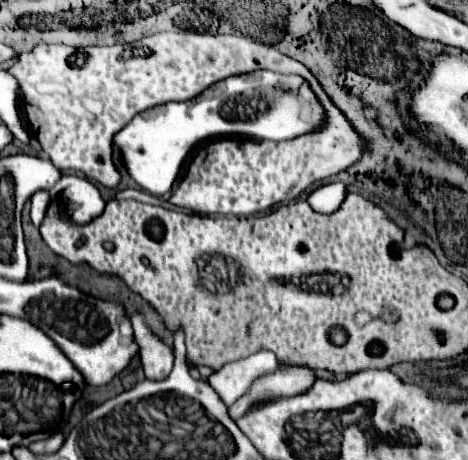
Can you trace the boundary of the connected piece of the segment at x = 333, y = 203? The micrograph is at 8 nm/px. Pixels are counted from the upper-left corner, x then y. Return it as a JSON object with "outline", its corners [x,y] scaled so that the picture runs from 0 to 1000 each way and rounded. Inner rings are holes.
{"outline":[[[701,398],[701,402],[671,411],[654,437],[675,463],[709,467],[714,459],[722,459],[722,450],[731,450],[735,433],[739,433],[739,402],[735,398]]]}

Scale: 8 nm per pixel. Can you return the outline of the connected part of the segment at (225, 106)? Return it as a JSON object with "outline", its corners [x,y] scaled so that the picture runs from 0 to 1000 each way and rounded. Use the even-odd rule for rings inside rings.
{"outline":[[[564,150],[474,172],[406,220],[372,220],[312,237],[244,298],[244,311],[261,333],[278,385],[303,411],[342,428],[368,411],[410,320],[436,302],[513,293],[620,307],[679,285],[692,267],[697,241],[650,167]]]}

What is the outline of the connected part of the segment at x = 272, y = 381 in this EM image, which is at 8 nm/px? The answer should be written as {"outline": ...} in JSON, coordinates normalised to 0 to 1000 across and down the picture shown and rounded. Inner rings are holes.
{"outline":[[[598,789],[585,811],[551,820],[526,859],[517,859],[500,880],[491,880],[491,898],[500,911],[521,902],[543,872],[585,867],[585,863],[624,863],[645,850],[658,850],[675,833],[675,807],[662,798],[628,798]]]}

